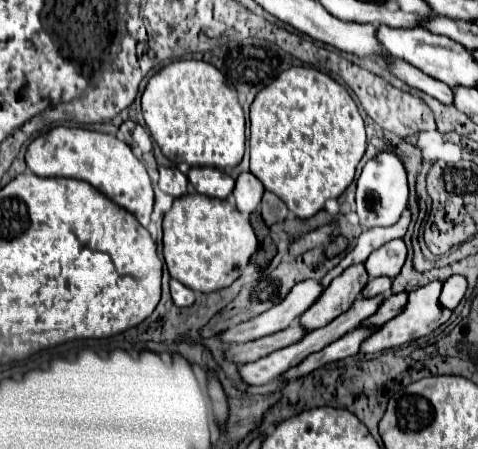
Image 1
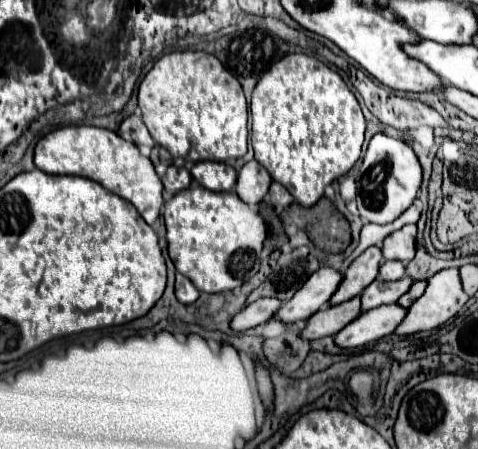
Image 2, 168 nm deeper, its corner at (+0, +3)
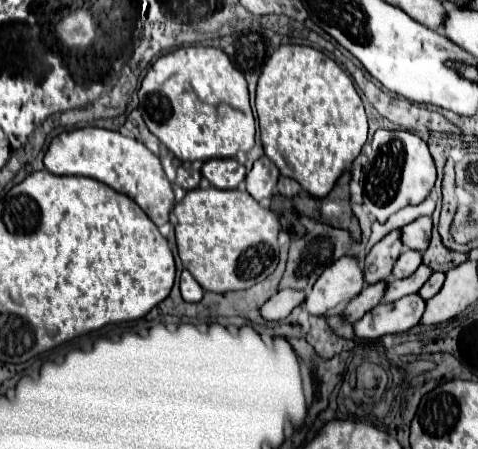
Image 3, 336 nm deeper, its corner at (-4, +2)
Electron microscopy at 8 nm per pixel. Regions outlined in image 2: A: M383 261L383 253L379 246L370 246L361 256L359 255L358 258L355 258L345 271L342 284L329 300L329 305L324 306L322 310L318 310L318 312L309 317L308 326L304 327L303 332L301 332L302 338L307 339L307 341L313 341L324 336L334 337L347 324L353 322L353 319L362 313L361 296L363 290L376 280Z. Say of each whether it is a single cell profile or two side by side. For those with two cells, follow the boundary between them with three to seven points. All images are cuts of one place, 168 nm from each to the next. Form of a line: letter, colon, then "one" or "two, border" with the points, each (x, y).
A: two, border (361, 294), (358, 293), (341, 303), (329, 305)

